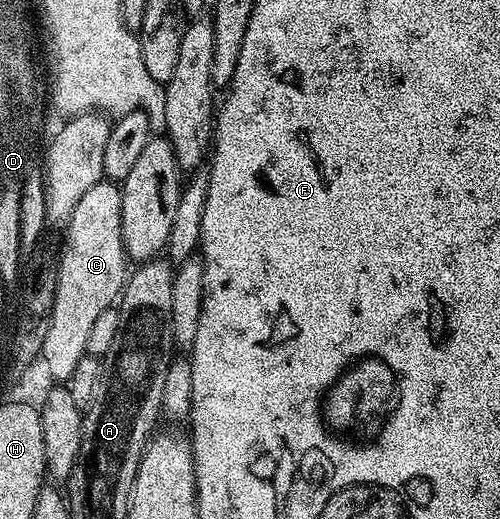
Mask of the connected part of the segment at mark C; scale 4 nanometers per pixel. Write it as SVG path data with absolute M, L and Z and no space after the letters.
M109 181L91 185L79 205L75 205L75 213L71 213L69 224L64 227L65 244L59 247L59 262L55 268L57 277L57 292L53 298L53 312L50 317L50 327L47 337L43 337L40 351L44 353L55 375L64 375L66 380L75 373L75 365L85 356L87 336L91 333L99 313L110 310L118 302L127 278L127 256L123 237L121 236L121 189L109 191Z

